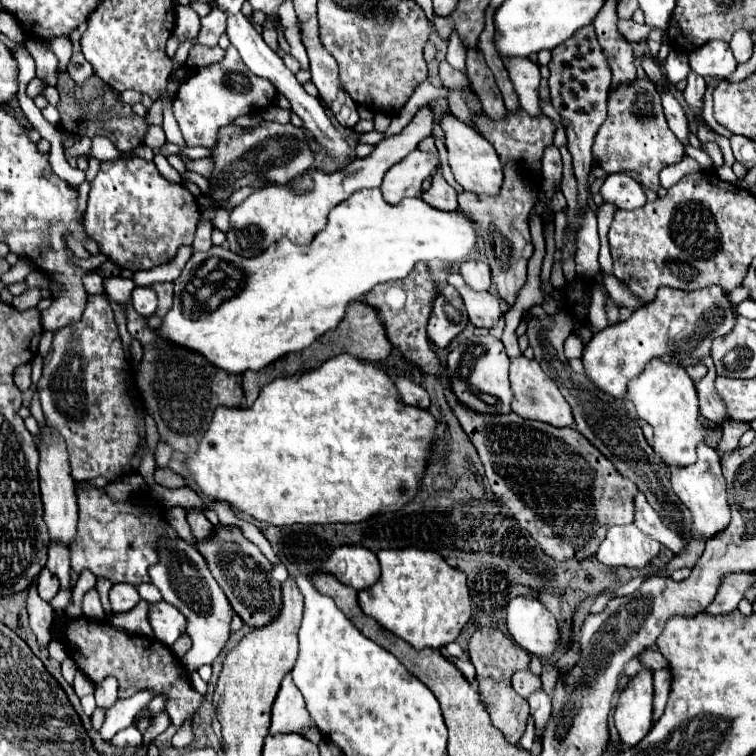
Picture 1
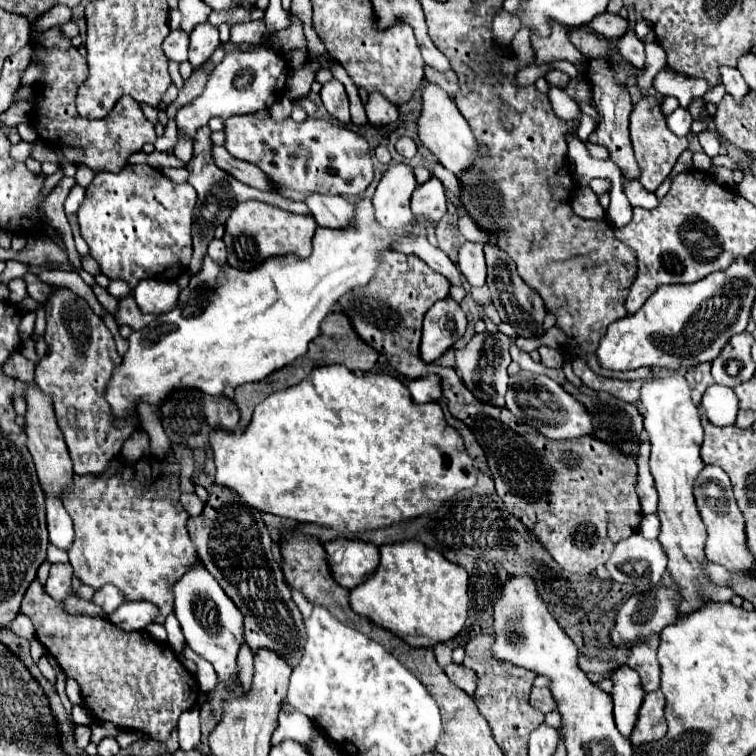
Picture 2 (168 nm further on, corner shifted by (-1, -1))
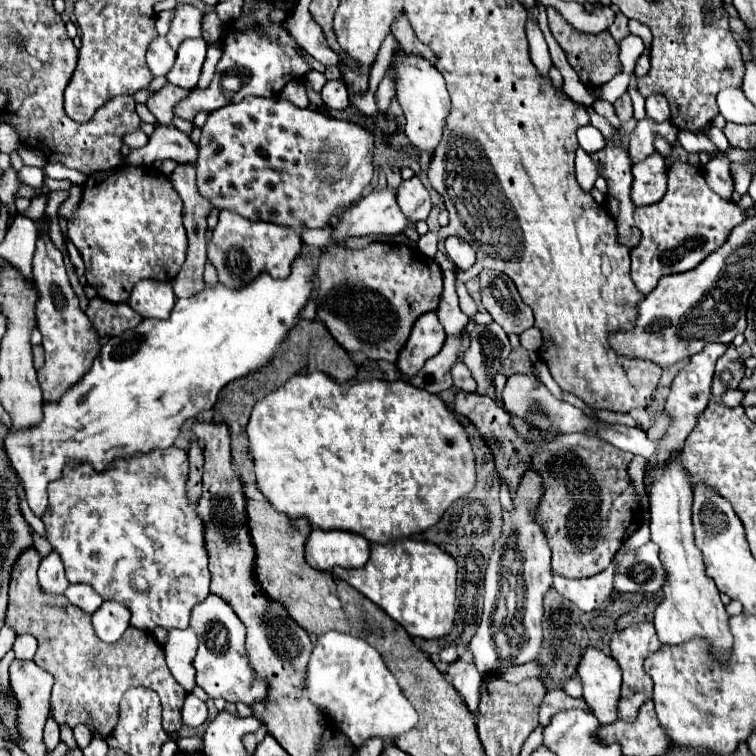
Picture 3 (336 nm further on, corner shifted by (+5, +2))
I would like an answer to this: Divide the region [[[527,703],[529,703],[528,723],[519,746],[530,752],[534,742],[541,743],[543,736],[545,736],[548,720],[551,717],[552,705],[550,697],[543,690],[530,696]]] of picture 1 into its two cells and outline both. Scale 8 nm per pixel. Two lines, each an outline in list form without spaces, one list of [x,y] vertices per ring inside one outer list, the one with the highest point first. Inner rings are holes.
[[[540,690],[530,696],[527,703],[529,703],[529,714],[534,719],[534,741],[541,743],[551,717],[551,699],[545,691]]]
[[[528,715],[528,723],[526,724],[526,731],[524,731],[524,735],[522,736],[522,739],[520,740],[519,746],[523,748],[524,750],[531,751],[533,744],[534,744],[534,719],[532,719],[532,716]]]

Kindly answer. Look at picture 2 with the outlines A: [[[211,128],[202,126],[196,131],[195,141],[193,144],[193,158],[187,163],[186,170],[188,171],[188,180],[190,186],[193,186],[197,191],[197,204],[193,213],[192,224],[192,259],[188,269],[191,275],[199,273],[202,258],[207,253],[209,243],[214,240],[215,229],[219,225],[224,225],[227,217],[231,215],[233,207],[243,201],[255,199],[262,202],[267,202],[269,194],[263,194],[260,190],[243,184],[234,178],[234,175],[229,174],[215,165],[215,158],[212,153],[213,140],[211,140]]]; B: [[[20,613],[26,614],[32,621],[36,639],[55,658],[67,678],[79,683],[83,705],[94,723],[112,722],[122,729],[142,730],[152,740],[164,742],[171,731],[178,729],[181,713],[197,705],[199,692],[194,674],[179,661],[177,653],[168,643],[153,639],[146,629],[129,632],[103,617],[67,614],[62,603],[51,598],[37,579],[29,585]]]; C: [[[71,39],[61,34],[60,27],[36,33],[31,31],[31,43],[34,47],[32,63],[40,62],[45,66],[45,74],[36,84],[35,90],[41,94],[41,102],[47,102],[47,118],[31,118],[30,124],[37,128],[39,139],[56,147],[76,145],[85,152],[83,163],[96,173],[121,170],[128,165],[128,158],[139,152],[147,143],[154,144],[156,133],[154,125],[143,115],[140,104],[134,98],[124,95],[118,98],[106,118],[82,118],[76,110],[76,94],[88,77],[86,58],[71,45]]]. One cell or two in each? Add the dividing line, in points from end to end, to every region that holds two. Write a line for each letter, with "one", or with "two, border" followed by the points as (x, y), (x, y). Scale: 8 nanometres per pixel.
A: one
B: one
C: one

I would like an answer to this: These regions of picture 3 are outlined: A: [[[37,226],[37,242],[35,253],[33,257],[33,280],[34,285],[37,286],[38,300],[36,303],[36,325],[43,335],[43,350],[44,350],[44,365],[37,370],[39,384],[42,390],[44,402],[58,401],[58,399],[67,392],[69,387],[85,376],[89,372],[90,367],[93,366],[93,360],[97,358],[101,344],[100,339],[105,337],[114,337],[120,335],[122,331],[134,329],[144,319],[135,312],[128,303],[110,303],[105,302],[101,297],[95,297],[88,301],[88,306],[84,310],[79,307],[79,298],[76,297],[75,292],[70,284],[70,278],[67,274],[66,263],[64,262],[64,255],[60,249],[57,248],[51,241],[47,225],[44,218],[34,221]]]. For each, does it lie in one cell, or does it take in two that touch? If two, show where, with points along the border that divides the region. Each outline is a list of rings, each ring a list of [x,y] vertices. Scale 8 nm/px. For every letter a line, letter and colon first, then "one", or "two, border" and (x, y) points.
A: two, border (84, 310), (84, 314), (100, 338)

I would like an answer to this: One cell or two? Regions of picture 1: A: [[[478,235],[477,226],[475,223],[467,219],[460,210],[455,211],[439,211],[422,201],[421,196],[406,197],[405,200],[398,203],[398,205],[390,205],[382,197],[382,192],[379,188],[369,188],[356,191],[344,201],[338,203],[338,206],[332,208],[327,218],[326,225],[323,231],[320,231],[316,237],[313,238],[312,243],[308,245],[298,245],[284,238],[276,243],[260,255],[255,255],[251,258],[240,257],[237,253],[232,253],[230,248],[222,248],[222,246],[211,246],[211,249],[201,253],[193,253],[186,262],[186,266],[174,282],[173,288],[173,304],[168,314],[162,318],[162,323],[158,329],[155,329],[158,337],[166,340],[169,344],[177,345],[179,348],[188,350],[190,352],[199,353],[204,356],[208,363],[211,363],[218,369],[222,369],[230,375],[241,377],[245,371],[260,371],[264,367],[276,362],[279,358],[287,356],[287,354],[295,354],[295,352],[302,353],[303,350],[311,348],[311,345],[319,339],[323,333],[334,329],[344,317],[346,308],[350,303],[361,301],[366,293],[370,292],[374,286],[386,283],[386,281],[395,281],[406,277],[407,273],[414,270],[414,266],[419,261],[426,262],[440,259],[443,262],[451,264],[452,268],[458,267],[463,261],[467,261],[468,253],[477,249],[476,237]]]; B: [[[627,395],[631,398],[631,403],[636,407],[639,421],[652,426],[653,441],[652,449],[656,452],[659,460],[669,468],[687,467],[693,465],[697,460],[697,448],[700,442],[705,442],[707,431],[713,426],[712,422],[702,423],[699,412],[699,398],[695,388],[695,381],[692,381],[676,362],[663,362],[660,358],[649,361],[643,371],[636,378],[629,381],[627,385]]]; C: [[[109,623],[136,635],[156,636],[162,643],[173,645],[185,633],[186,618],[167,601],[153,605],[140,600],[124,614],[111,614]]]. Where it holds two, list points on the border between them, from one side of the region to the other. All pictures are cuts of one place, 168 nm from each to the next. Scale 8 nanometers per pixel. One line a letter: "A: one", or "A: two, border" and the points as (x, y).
A: one
B: one
C: two, border (151, 604), (146, 610), (146, 619), (153, 635)

